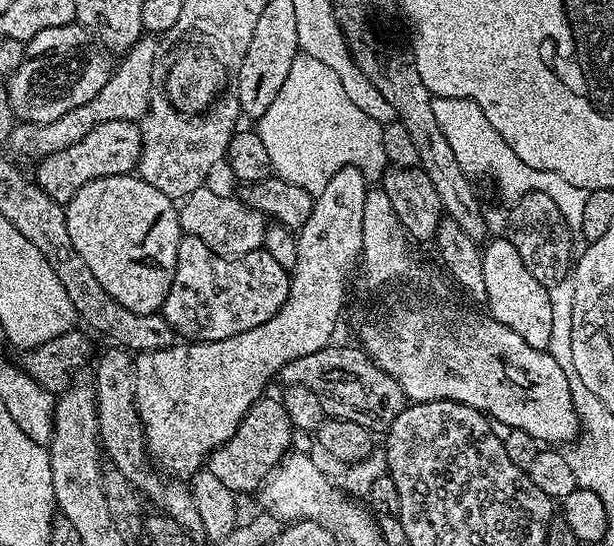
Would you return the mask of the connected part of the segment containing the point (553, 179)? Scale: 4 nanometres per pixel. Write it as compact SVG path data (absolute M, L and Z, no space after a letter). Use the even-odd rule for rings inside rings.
M434 97L431 109L435 111L435 120L439 120L439 128L443 128L443 136L446 136L465 174L471 178L487 174L493 176L500 192L511 202L531 191L543 192L543 196L551 196L551 200L555 200L559 212L563 212L569 223L580 223L589 191L575 188L575 184L567 184L567 180L555 172L543 172L524 164L519 156L515 156L515 152L511 152L511 146L499 132L495 131L491 120L483 116L483 108L479 108L479 104L459 98Z

